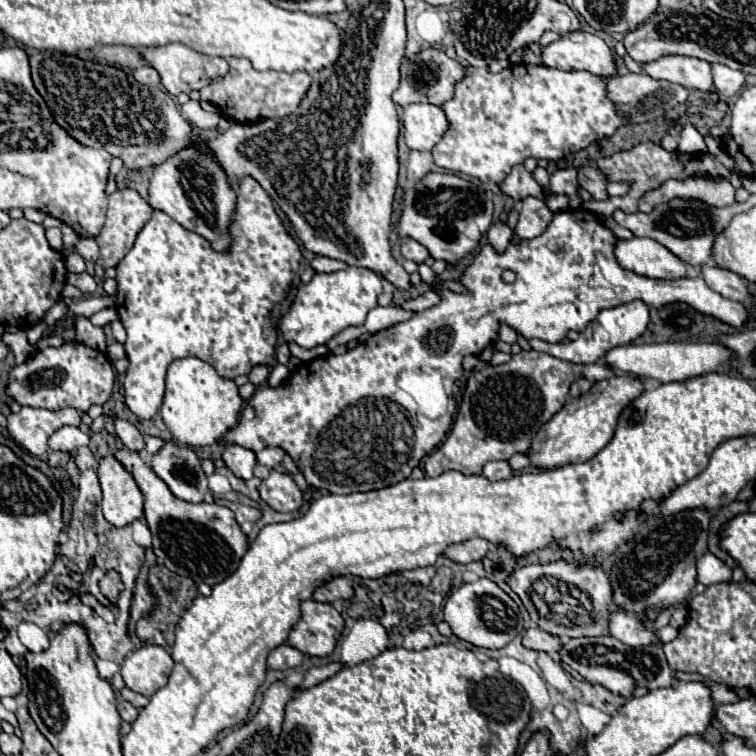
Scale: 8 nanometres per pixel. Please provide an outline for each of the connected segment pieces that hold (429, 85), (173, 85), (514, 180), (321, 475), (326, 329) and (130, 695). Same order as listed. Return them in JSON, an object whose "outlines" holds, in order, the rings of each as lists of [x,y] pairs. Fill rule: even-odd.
{"outlines":[[[[429,47],[421,51],[421,57],[417,55],[415,63],[403,61],[401,65],[401,87],[393,93],[395,105],[407,107],[411,103],[433,103],[443,105],[453,97],[453,85],[463,77],[463,65],[455,59],[449,59],[441,49]]],[[[167,43],[167,45],[159,45],[159,47],[145,47],[141,51],[141,57],[153,67],[157,69],[163,87],[171,93],[171,95],[179,95],[179,93],[189,93],[189,91],[199,91],[205,85],[209,85],[215,79],[221,79],[227,73],[227,61],[221,57],[209,59],[207,55],[201,55],[181,43]]],[[[515,165],[511,169],[511,173],[505,177],[505,181],[499,185],[499,189],[513,197],[515,201],[521,201],[525,197],[537,197],[537,199],[545,199],[541,187],[537,185],[537,181],[533,179],[531,173],[525,171],[523,165]]],[[[579,209],[555,213],[541,237],[523,239],[519,245],[509,245],[503,255],[495,253],[493,247],[485,243],[473,259],[473,265],[469,265],[461,277],[461,283],[469,289],[469,293],[461,295],[439,291],[441,303],[437,307],[419,311],[409,321],[371,335],[367,341],[357,343],[355,349],[343,355],[325,355],[309,363],[301,363],[277,389],[257,389],[255,395],[245,403],[237,427],[233,427],[223,441],[237,443],[255,453],[265,447],[279,445],[293,457],[297,469],[305,475],[309,485],[329,493],[349,495],[357,491],[383,489],[407,479],[411,471],[419,467],[427,451],[433,451],[445,441],[445,435],[453,424],[454,413],[457,412],[455,393],[461,391],[461,361],[465,355],[479,355],[489,343],[493,343],[497,339],[501,321],[519,331],[525,339],[537,337],[547,343],[559,343],[565,339],[567,331],[583,331],[601,309],[641,299],[653,309],[671,303],[687,303],[701,315],[711,315],[713,319],[737,329],[749,323],[751,317],[743,303],[721,297],[701,277],[665,281],[641,277],[621,269],[613,255],[615,241],[615,235],[605,229],[591,211]],[[507,269],[517,275],[515,283],[505,283],[501,279],[503,271]]],[[[347,267],[335,273],[315,273],[307,285],[297,287],[297,299],[293,299],[293,307],[281,319],[285,341],[295,341],[303,349],[313,349],[325,345],[345,327],[363,325],[369,309],[377,305],[377,297],[383,291],[381,283],[381,275],[359,267]]],[[[123,687],[123,689],[121,689],[121,695],[123,695],[123,699],[127,699],[129,703],[133,703],[137,709],[141,709],[141,707],[145,707],[145,705],[149,703],[149,699],[147,699],[147,697],[143,697],[141,693],[131,691],[129,687]]]]}

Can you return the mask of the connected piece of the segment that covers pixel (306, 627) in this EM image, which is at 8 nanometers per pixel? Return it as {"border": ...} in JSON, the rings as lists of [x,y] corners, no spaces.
{"border":[[[309,599],[309,601],[301,603],[301,619],[293,625],[293,631],[287,639],[287,643],[305,655],[327,657],[333,653],[341,633],[343,633],[343,617],[335,611],[335,607],[329,603],[317,603],[313,599]]]}

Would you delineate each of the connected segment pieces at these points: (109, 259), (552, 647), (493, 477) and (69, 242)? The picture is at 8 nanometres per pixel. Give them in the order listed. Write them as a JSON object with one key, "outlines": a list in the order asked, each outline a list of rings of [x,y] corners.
{"outlines":[[[[119,189],[113,195],[109,195],[109,207],[107,207],[105,225],[99,231],[99,235],[95,235],[95,241],[97,241],[99,249],[101,249],[101,257],[97,259],[97,263],[101,267],[105,267],[105,269],[115,267],[129,253],[129,249],[133,247],[133,243],[137,239],[137,233],[151,219],[151,215],[153,215],[151,205],[133,189]]],[[[531,627],[525,631],[523,635],[523,647],[527,649],[533,649],[533,651],[545,651],[545,653],[557,653],[561,649],[561,643],[557,637],[537,629],[537,627]]],[[[489,461],[483,467],[483,475],[489,481],[503,481],[503,479],[511,479],[513,477],[513,469],[511,469],[509,461]]],[[[63,225],[61,231],[63,231],[63,245],[65,245],[65,249],[73,251],[77,247],[77,243],[79,243],[79,235],[69,225]]]]}

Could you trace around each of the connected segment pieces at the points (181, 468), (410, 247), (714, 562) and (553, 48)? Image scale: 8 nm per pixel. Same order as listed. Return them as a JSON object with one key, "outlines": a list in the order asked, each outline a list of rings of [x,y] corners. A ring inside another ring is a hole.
{"outlines":[[[[165,441],[161,451],[153,455],[151,469],[167,483],[175,497],[189,503],[203,501],[207,493],[207,475],[193,449],[179,447],[175,441]]],[[[407,239],[407,241],[401,245],[401,255],[403,255],[405,259],[415,261],[415,263],[423,263],[423,261],[429,257],[429,251],[427,251],[423,245],[419,245],[417,241]]],[[[705,553],[697,561],[697,581],[703,585],[713,585],[731,579],[731,569],[725,567],[715,555]]],[[[585,31],[565,33],[561,39],[541,49],[541,63],[545,67],[557,67],[563,71],[589,71],[599,77],[615,73],[611,49],[597,35]]]]}

